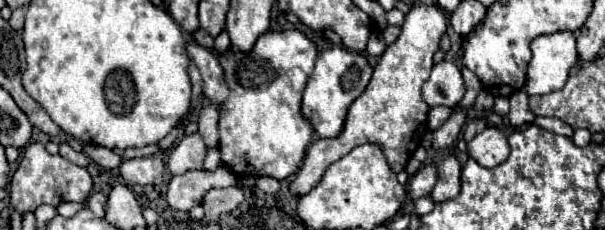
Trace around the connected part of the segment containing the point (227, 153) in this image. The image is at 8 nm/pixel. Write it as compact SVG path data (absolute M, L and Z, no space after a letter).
M289 27L283 31L267 31L263 33L255 47L249 53L221 53L219 63L225 71L225 79L229 83L229 99L219 113L219 131L221 131L221 159L223 163L237 175L269 175L279 181L291 177L303 163L307 145L313 137L313 127L307 119L301 115L302 92L306 86L307 79L313 71L317 57L315 43L299 29Z

